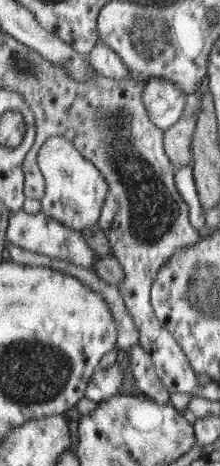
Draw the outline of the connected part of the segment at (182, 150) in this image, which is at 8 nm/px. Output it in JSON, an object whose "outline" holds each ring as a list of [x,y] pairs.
{"outline":[[[196,93],[187,95],[185,108],[180,119],[163,132],[163,147],[174,167],[190,165],[192,157],[192,136],[200,112],[200,96]]]}

